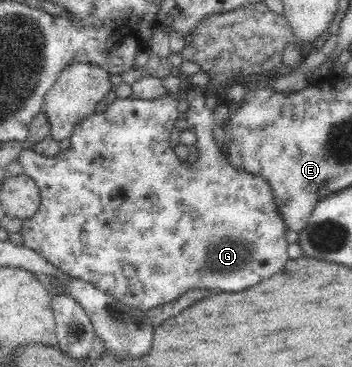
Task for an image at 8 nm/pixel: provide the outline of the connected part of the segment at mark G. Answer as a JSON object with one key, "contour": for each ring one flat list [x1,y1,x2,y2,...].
{"contour":[[192,87,188,91,188,113,187,123,189,130,195,133,197,143,195,148,199,153,196,163,188,164,187,161,179,161,175,149,170,147,170,135,175,129,176,121,179,119,178,100,170,97,167,93,156,99,138,99,129,97,125,99,116,98,107,102,106,109,101,113,94,112,94,115,82,119,70,137,70,149,60,151,58,155,44,156,35,153,31,149,24,149,19,156,19,162,23,168,23,175,30,177,36,183,40,191,41,203,38,209,29,218,21,221,20,233,22,234,23,245,36,251,40,256,46,258,54,267,67,273,71,277,82,279,96,286,101,292,110,294,118,301,126,305,147,312,149,309,164,305,165,303,178,299,185,291,197,289,222,289,222,291,242,291,246,287,252,287,260,283,262,279,278,273,286,261,290,259,287,253,286,232,288,231,285,221,278,213,275,206,270,186,264,178,252,176,246,172,238,171,230,165,227,153,219,149,214,142,214,128,219,123,215,121,213,111,210,111,204,104,207,92,202,88]]}

